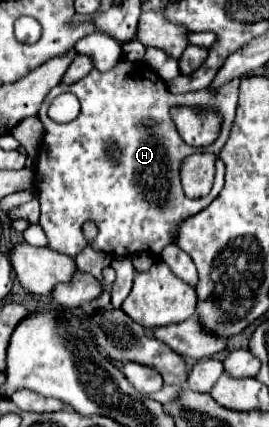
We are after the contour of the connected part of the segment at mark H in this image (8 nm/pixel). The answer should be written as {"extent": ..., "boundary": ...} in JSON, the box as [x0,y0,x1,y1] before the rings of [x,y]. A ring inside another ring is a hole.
{"extent":[34,58,240,258],"boundary":[[[120,58],[116,66],[108,72],[92,70],[88,76],[76,84],[58,84],[44,98],[38,112],[44,124],[44,140],[38,150],[34,164],[34,186],[40,200],[40,220],[42,230],[48,238],[48,248],[76,258],[88,244],[82,236],[82,224],[92,220],[98,226],[98,236],[92,242],[92,250],[110,256],[132,256],[148,252],[160,256],[168,244],[176,244],[174,232],[186,218],[202,212],[224,186],[224,162],[216,160],[216,178],[208,196],[188,198],[182,190],[180,168],[182,160],[196,152],[220,154],[224,148],[238,104],[238,84],[240,80],[230,80],[216,92],[202,88],[200,92],[172,94],[166,82],[144,68],[142,62],[128,62]],[[60,92],[72,92],[82,104],[82,112],[68,124],[58,124],[48,118],[48,106]],[[176,104],[196,106],[196,108],[220,108],[224,116],[222,134],[210,146],[194,148],[188,146],[174,122],[170,120],[170,108]],[[150,118],[154,122],[146,128],[142,122]],[[118,146],[120,160],[112,162],[108,158],[108,148]]]}

